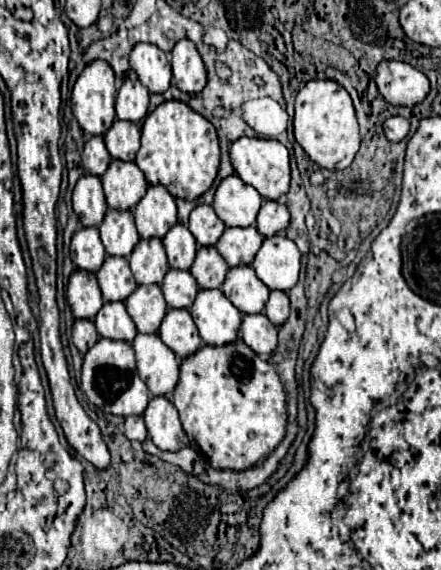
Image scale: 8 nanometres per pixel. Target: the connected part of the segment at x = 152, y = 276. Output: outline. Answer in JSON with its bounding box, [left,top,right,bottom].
[129,237,169,285]

